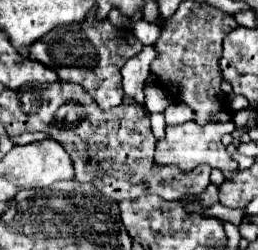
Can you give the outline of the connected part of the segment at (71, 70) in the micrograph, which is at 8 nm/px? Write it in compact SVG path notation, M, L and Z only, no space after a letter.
M106 19L98 21L98 25L66 25L46 33L46 37L40 37L30 47L30 59L42 61L54 69L60 81L82 85L102 109L110 109L122 103L120 69L132 55L138 53L140 47L142 43L124 27L114 27Z

